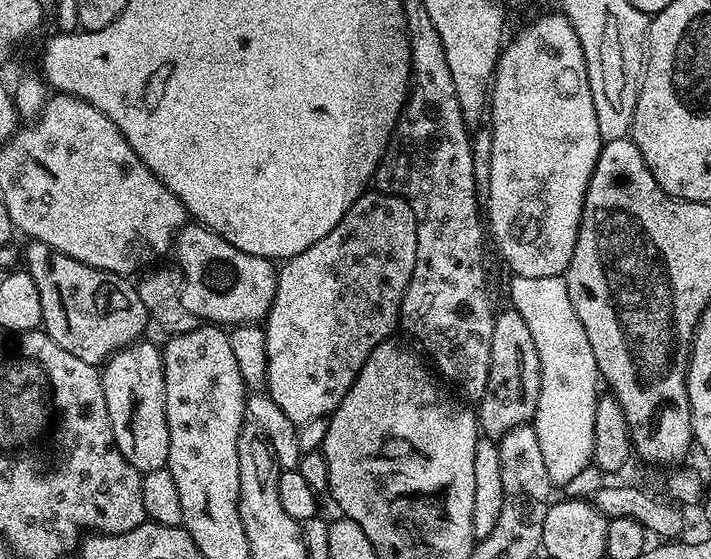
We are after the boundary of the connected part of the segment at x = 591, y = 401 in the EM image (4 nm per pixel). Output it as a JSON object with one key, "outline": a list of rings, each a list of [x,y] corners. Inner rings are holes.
{"outline":[[[513,275],[508,284],[508,296],[511,307],[522,314],[526,326],[530,326],[530,334],[534,338],[534,350],[538,350],[540,363],[540,393],[534,427],[538,434],[538,446],[542,446],[542,458],[546,462],[546,474],[550,474],[553,485],[565,486],[572,478],[593,463],[594,450],[594,418],[598,391],[596,383],[602,377],[594,350],[590,350],[590,338],[586,338],[586,330],[582,322],[578,322],[578,314],[574,314],[574,305],[570,303],[568,281],[564,276],[550,278],[526,278]]]}

